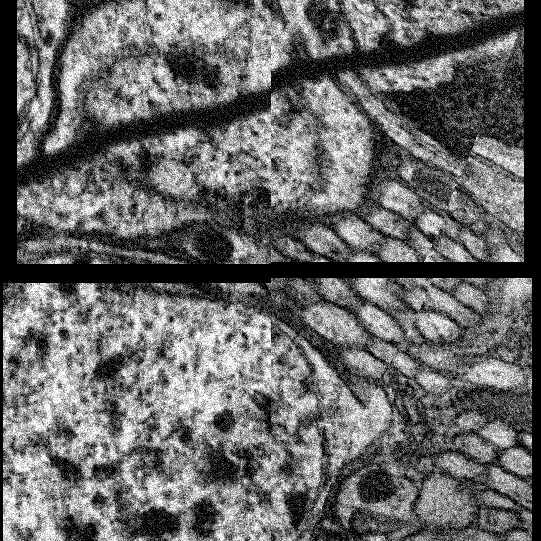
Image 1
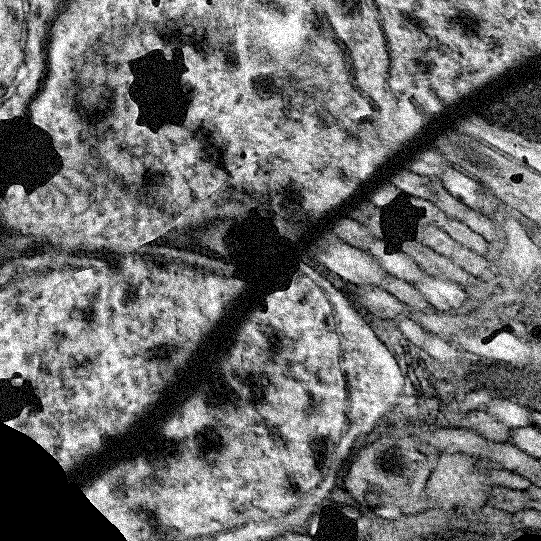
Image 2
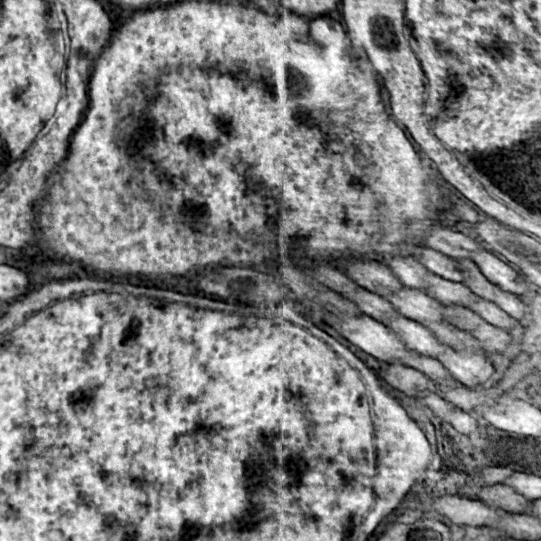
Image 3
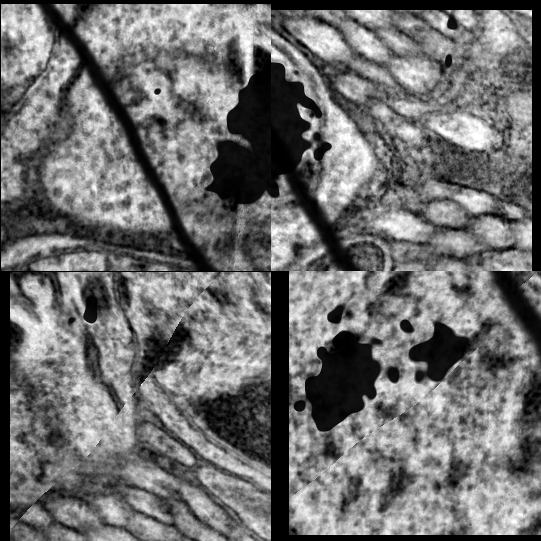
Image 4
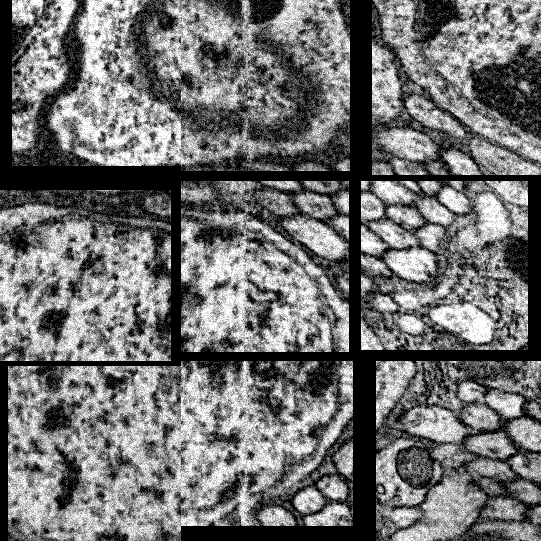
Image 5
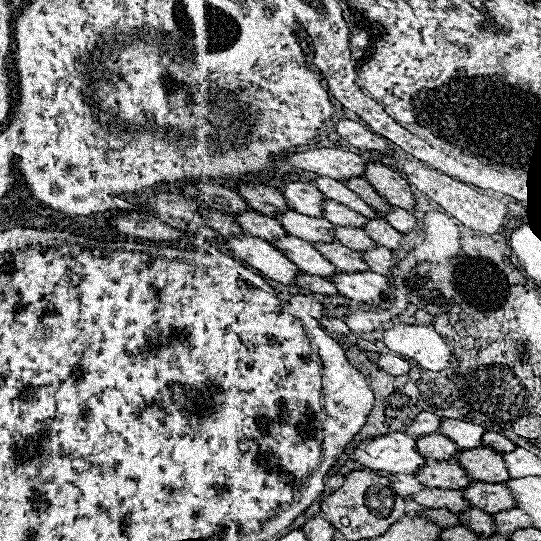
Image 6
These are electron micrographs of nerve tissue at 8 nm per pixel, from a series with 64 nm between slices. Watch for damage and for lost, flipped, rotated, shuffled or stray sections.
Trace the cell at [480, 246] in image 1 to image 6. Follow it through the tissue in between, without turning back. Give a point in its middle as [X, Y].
[404, 222]

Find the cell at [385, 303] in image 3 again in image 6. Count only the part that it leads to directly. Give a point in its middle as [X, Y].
[268, 228]

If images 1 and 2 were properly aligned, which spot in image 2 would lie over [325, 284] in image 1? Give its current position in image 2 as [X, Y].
[350, 231]

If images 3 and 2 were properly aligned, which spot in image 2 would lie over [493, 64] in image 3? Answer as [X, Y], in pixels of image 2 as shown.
[463, 42]

